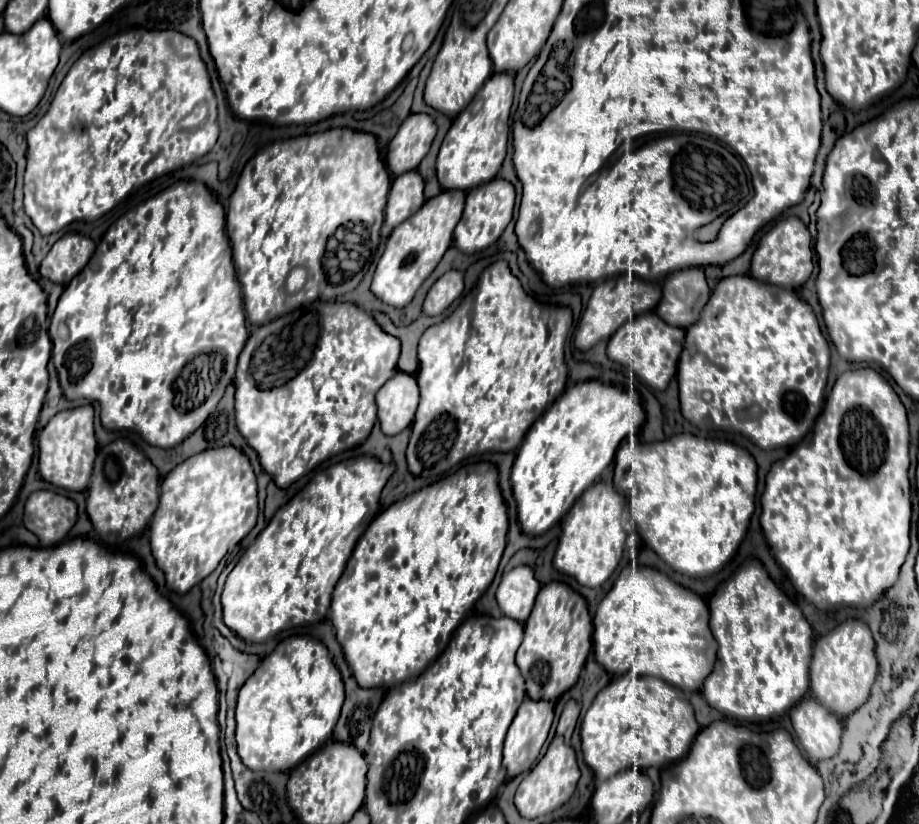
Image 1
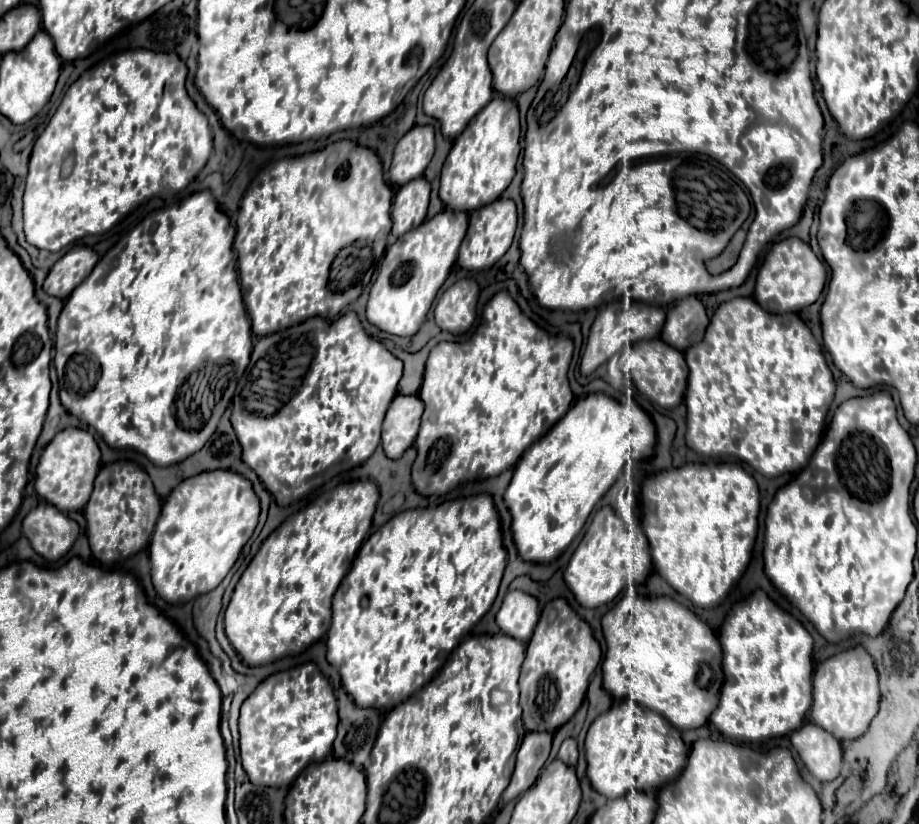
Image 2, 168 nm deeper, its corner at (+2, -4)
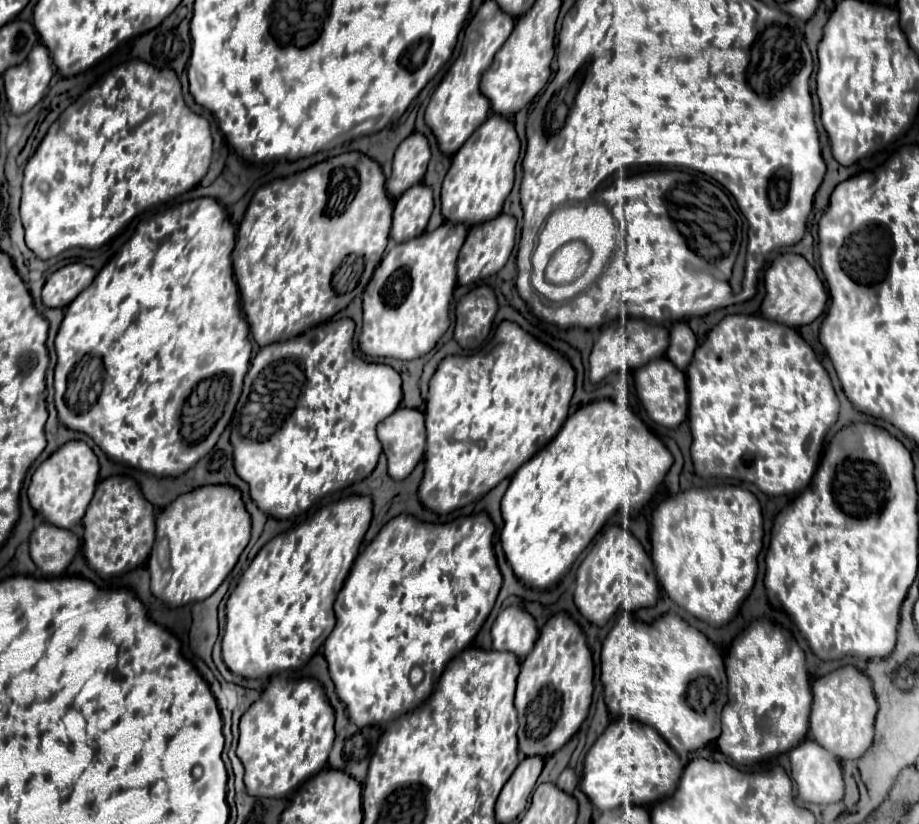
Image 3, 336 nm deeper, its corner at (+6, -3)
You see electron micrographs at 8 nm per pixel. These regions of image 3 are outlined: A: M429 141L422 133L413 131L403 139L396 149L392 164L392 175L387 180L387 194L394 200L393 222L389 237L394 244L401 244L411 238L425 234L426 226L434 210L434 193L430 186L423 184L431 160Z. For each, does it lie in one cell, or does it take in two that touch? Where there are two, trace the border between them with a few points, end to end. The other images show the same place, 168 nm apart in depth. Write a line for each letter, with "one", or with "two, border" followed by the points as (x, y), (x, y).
A: two, border (422, 183), (418, 182), (412, 185), (394, 200)

